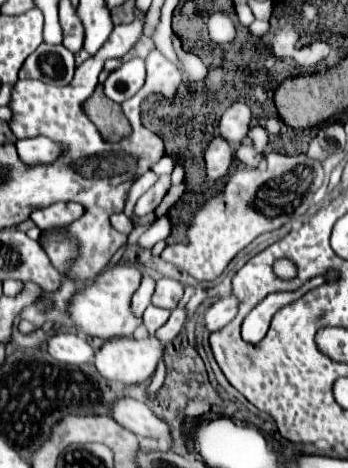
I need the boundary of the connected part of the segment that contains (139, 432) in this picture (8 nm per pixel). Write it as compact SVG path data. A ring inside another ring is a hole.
M119 399L113 405L113 419L133 431L137 437L153 437L161 443L163 451L173 451L173 437L171 429L165 421L161 421L151 409L135 399Z

